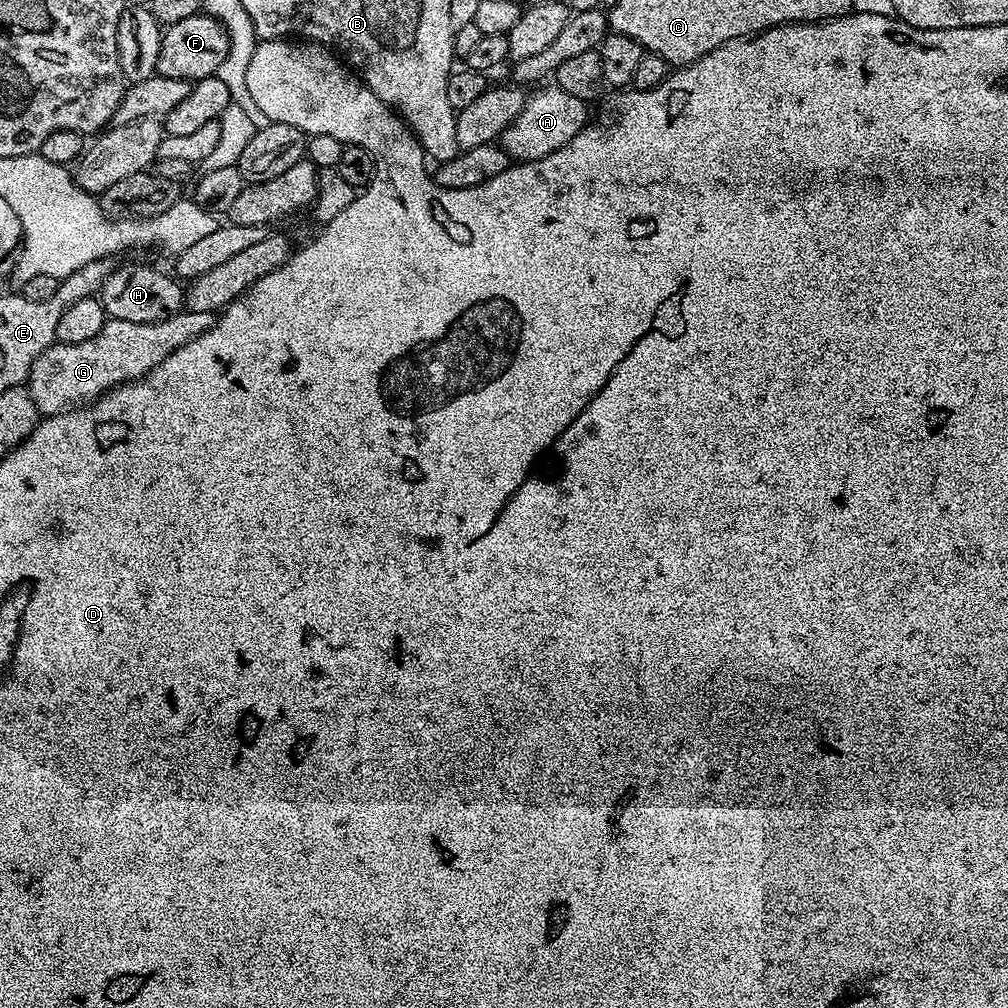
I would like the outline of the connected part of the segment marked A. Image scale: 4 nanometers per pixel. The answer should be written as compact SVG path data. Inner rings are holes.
M555 86L541 87L524 101L524 109L514 118L512 125L506 129L498 141L506 155L516 162L546 158L546 154L554 154L566 142L570 142L589 123L589 105L582 98L574 98L574 94L566 94L566 90Z

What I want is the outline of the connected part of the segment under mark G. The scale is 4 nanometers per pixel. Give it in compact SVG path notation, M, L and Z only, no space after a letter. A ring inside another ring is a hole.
M181 310L158 322L122 322L105 319L102 330L87 342L62 344L53 342L32 364L26 387L28 395L36 403L41 417L57 416L70 408L85 402L99 400L105 392L129 380L141 380L158 362L165 360L174 350L186 346L198 338L207 328L212 327L214 316L211 312L190 312Z

